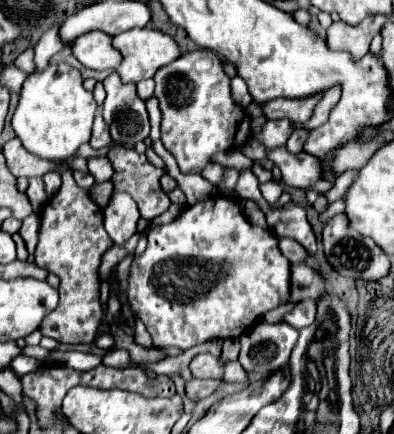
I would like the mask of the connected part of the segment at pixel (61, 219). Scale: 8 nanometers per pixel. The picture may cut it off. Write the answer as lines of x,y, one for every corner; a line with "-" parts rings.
65,178
59,192
45,204
41,212
39,244
35,250
37,264
61,278
59,306
41,322
43,336
57,338
65,344
93,342
95,330
101,326
103,302
99,266
103,254
111,248
113,240
103,230
101,208
89,200
87,190
79,188
73,178

